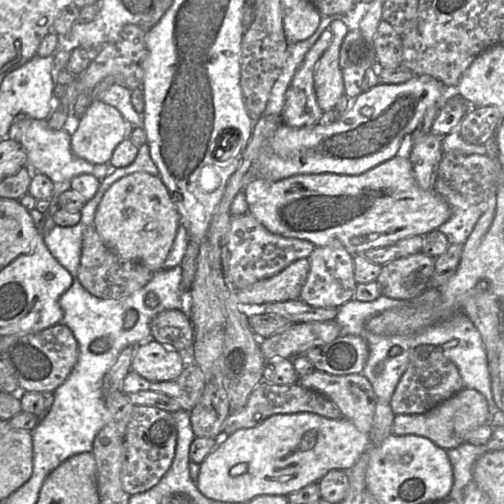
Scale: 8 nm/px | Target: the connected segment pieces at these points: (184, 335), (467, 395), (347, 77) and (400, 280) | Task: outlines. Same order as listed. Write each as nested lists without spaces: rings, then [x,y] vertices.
[[[188,309],[165,310],[157,314],[151,322],[151,338],[157,342],[191,355],[194,343],[194,326]]]
[[[471,388],[458,393],[422,414],[398,414],[393,420],[395,435],[417,435],[431,440],[445,450],[458,447],[465,442],[465,436],[472,430],[490,422],[488,402],[483,394]]]
[[[352,24],[340,47],[339,66],[343,75],[344,94],[358,97],[362,92],[365,72],[376,66],[373,44],[365,40],[360,31]]]
[[[422,252],[395,259],[382,266],[376,282],[384,296],[411,299],[429,288],[436,258]]]

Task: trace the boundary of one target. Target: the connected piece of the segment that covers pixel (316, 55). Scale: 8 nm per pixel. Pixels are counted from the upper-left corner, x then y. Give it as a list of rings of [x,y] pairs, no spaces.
[[[328,27],[307,52],[294,75],[285,96],[281,113],[282,124],[290,127],[308,127],[323,116],[314,89],[314,71],[322,54],[328,49],[333,33]]]

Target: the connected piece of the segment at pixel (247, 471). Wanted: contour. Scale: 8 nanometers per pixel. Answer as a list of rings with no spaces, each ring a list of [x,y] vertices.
[[[311,412],[275,414],[255,427],[223,435],[217,447],[200,464],[197,488],[209,499],[230,503],[248,503],[256,496],[266,494],[288,496],[318,482],[332,469],[350,469],[369,446],[369,435],[360,432],[344,417],[329,419]]]

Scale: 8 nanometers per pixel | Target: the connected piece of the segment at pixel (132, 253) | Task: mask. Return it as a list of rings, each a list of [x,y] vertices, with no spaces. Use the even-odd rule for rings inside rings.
[[[136,172],[114,182],[104,193],[94,217],[105,246],[117,256],[143,264],[152,272],[163,268],[176,238],[181,217],[160,177]]]

